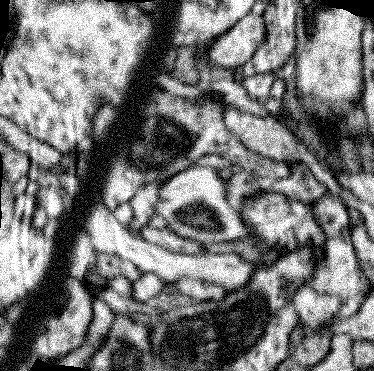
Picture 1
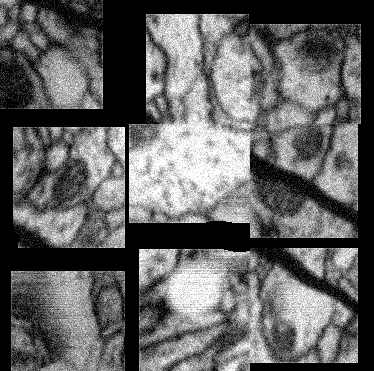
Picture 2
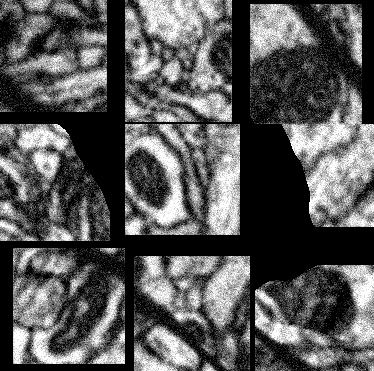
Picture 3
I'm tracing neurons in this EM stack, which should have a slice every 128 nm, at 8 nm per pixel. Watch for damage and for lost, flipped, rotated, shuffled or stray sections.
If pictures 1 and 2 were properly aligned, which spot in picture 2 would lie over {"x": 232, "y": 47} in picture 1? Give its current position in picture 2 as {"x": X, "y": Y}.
{"x": 324, "y": 72}

